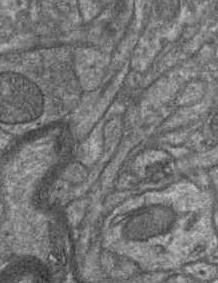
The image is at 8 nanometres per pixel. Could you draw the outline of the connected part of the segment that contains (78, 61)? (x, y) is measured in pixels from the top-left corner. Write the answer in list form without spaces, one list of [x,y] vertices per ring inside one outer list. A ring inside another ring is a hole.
[[[90,45],[73,48],[73,70],[82,92],[95,90],[102,82],[111,56]]]

